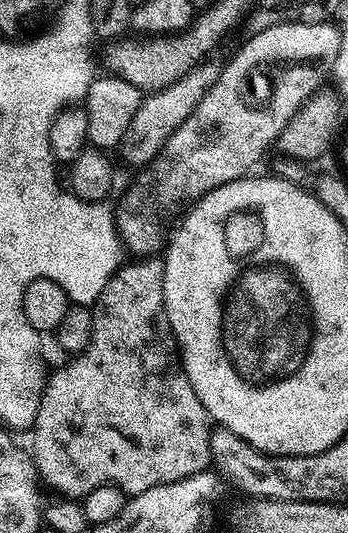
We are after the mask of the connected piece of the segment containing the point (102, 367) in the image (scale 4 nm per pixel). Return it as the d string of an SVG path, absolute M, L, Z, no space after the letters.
M140 257L131 263L125 262L112 274L112 279L106 281L99 288L100 296L96 299L96 307L92 311L94 329L90 345L79 355L73 355L67 360L65 367L60 367L51 376L47 376L46 382L40 391L40 404L38 405L38 417L36 424L30 429L32 435L32 447L30 454L36 465L37 476L45 484L49 483L61 496L67 497L71 491L81 491L84 495L90 493L90 489L98 489L98 485L114 485L122 489L125 496L140 495L146 489L154 489L157 485L166 485L179 479L190 477L194 473L202 473L213 466L210 437L214 430L214 424L209 419L202 401L198 401L198 393L194 393L194 385L184 372L184 364L180 362L180 353L176 346L176 339L172 336L170 321L166 317L166 305L164 304L164 260L160 257Z

